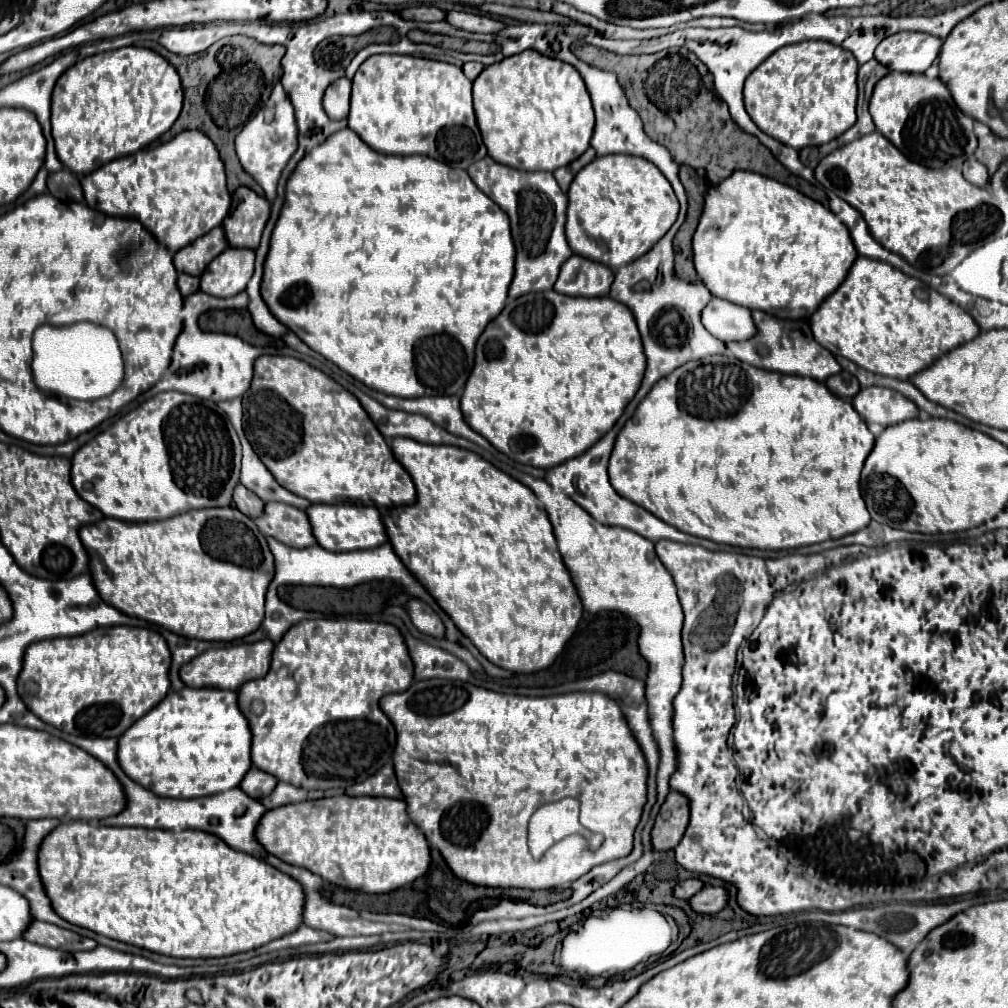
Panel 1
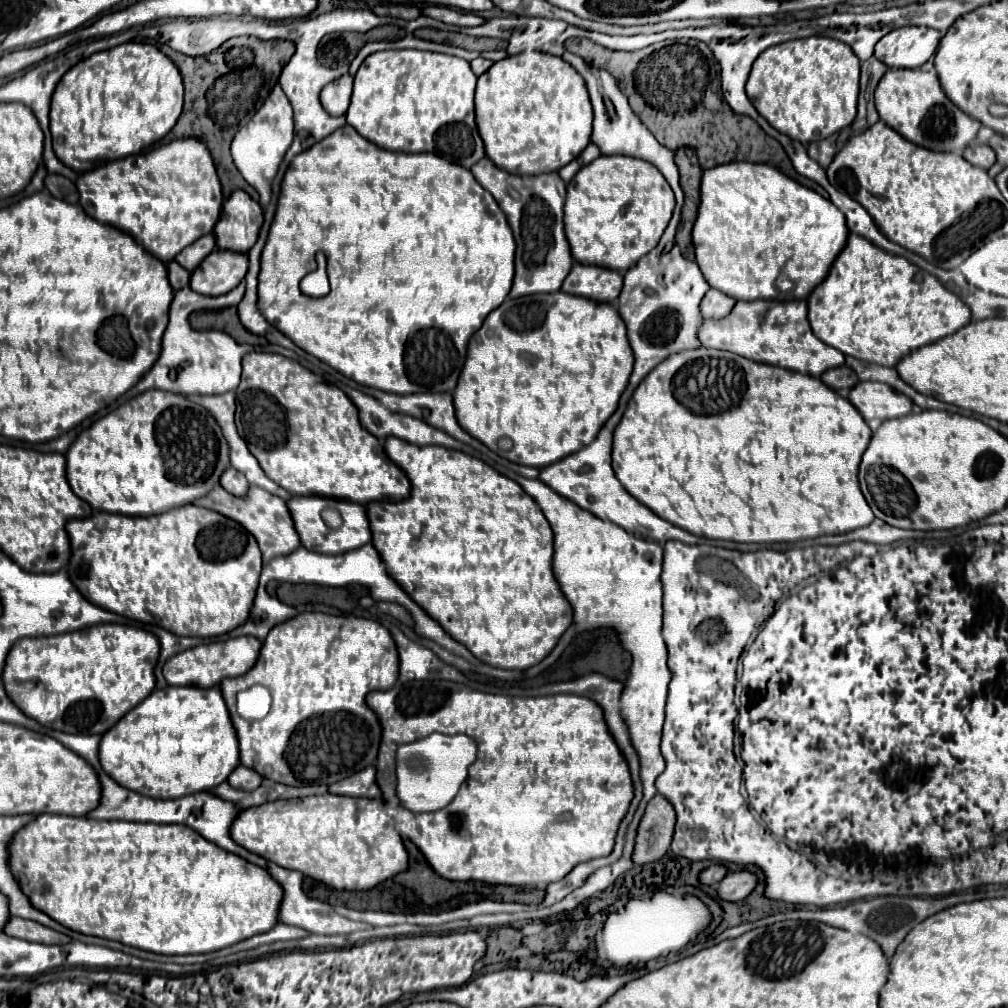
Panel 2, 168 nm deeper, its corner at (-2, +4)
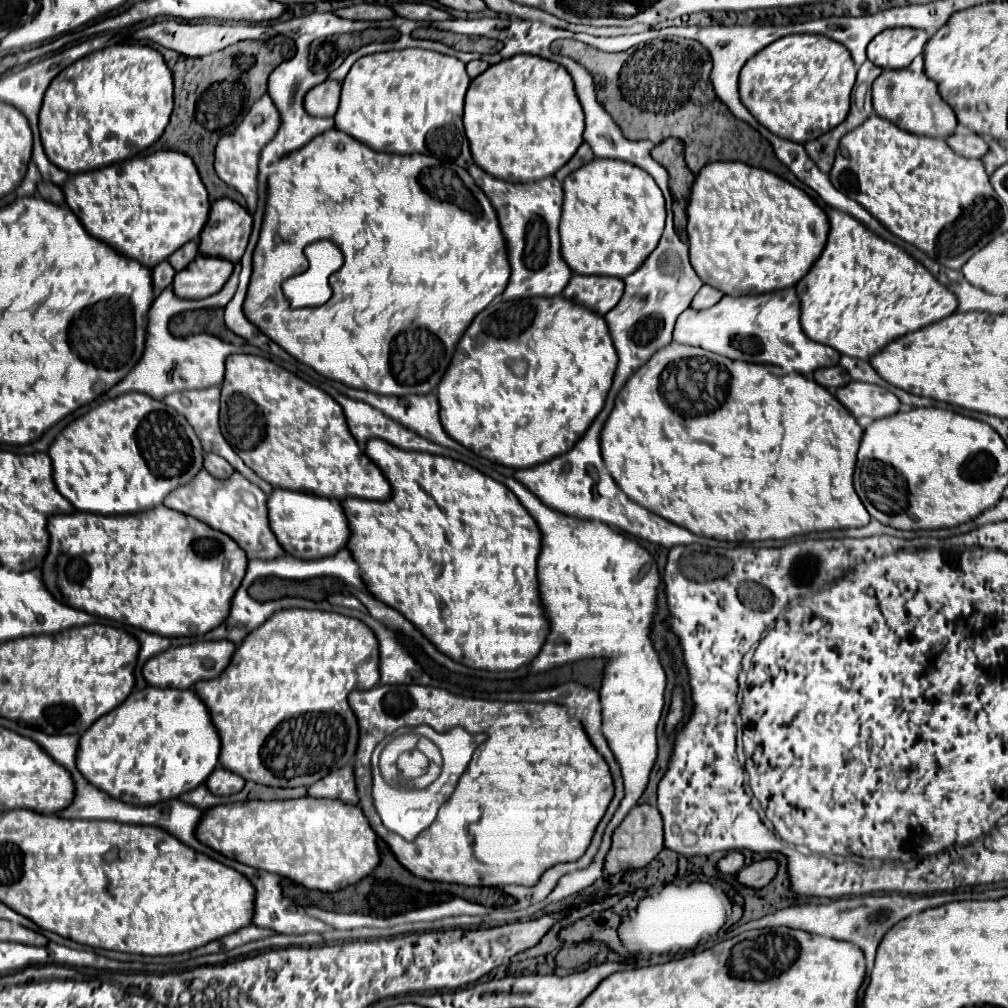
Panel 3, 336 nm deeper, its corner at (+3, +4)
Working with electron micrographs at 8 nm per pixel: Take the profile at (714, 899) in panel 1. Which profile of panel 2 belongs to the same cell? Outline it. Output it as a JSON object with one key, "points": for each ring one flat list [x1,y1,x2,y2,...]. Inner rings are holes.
{"points":[[745,870,731,872,719,882,717,894,721,900,737,902,737,900,743,900,755,888,755,882,757,882,757,878]]}

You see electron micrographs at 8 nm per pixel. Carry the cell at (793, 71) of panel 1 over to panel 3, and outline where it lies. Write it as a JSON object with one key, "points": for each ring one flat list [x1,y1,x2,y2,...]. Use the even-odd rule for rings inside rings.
{"points":[[790,34,762,48,742,68,738,88,742,104,762,126,772,134,804,144,844,122,854,82,856,64,842,44,820,34]]}

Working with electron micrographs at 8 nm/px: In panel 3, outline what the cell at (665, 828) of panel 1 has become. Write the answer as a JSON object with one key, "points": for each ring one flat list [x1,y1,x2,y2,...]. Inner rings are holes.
{"points":[[640,804,630,810,630,814,622,820,622,824,612,834,612,846,604,860,604,874,618,874,632,868,642,868,650,864,658,852,664,848,664,836,662,836,662,816,656,806]]}

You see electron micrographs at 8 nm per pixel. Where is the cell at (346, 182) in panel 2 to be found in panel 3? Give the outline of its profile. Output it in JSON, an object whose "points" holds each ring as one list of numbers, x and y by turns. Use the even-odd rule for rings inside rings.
{"points":[[336,128,314,136,310,144,304,144,298,148,298,152,292,152,290,156,284,156,274,164,268,176,268,198,266,198,266,210,264,210,264,222,260,230,260,240,254,250,254,262,252,262,252,278,248,286,248,294,244,300,244,312,246,318,272,342,276,342,280,348,284,348,290,356,294,356,298,362,314,368,318,374,338,380,352,388,362,388,366,392,374,394,388,394,388,396,408,396,408,394,430,394,436,390,438,382,442,380,454,348,464,334,464,330,470,326,474,316,482,312,496,296,500,296,508,284,510,276,510,264,506,254,506,244,502,240,502,232,498,228,496,212,486,198,486,194,474,184,468,170,456,166,456,164,444,164,434,156,424,154,386,154,386,152,374,152,362,142,354,140,346,132,340,132],[316,240,332,240,342,252,344,252,344,266,330,276,330,286,334,290,332,298,318,308,290,308,288,300,280,292,280,284,304,270,304,246]]}

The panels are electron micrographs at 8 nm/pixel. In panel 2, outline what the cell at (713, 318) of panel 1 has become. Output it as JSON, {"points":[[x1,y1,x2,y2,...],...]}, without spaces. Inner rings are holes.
{"points":[[711,288,701,302,701,314,707,320,721,320,721,318,729,316,733,306,735,306,735,300,731,296]]}

